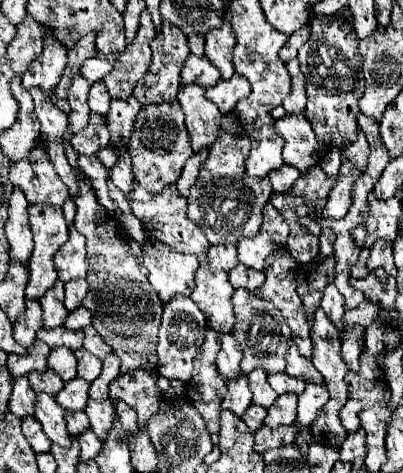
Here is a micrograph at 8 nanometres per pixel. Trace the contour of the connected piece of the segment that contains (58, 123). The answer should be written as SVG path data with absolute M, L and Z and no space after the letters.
M29 90L29 92L35 102L35 114L41 122L41 136L45 140L47 154L55 164L61 180L69 186L69 192L73 192L77 190L77 172L73 172L63 152L63 134L67 130L67 116L59 108L55 108L51 98L45 98L41 90Z

